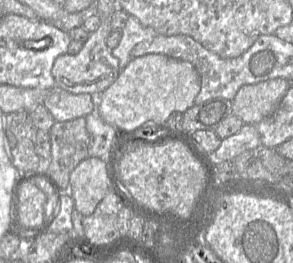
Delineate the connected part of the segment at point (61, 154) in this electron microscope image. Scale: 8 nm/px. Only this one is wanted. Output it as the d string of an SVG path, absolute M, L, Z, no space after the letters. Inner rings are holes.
M85 117L55 122L49 130L51 162L46 170L65 191L70 174L89 155L91 141Z

